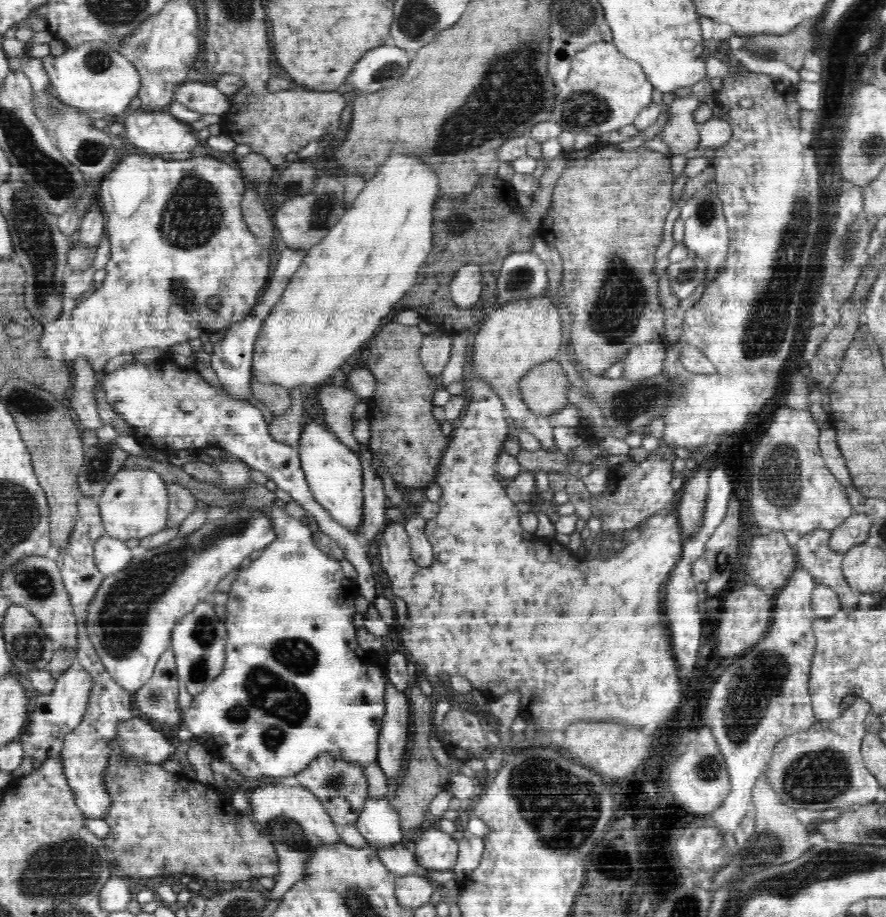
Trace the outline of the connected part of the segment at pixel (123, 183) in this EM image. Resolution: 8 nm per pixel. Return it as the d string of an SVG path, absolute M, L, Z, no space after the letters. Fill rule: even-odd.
M126 156L120 164L115 167L102 179L102 186L96 183L97 196L101 201L101 208L108 213L108 263L105 265L107 276L102 282L102 286L88 294L82 302L76 306L72 312L61 314L59 318L53 321L43 323L43 335L40 347L46 351L46 356L52 357L56 361L71 361L76 356L87 356L91 365L96 371L104 369L106 363L115 356L121 354L135 354L140 351L155 348L169 353L172 346L180 346L185 342L198 340L203 333L211 335L218 331L228 331L236 323L241 323L244 319L254 316L254 308L258 306L260 299L267 289L270 282L270 264L272 262L271 247L263 248L256 242L255 234L249 229L245 223L242 212L243 194L249 185L241 169L237 164L227 164L212 156L204 156L204 158L188 158L188 160L164 160L164 158L150 158L150 156ZM216 298L218 306L212 310L210 308L210 300Z

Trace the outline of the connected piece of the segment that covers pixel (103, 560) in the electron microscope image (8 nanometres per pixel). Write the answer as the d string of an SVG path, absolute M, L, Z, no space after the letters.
M104 534L96 541L94 557L100 572L107 577L128 568L136 552L124 540Z

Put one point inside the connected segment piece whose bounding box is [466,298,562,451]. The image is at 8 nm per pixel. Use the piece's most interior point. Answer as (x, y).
(515, 337)

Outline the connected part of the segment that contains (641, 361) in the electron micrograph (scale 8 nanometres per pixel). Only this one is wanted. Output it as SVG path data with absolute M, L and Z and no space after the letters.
M665 342L645 343L628 350L620 360L620 379L630 383L661 374L663 370Z

